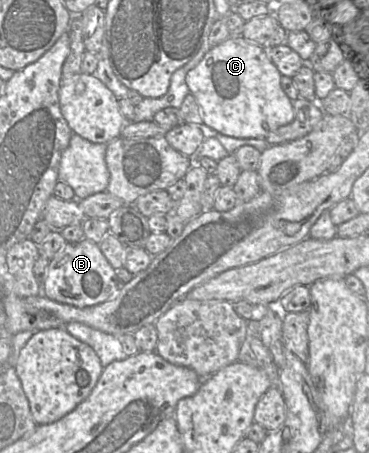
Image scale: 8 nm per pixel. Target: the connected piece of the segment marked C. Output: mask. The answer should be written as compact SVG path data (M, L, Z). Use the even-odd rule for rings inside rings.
M229 37L211 48L186 75L186 84L202 112L203 123L220 134L236 138L266 138L294 120L293 101L281 86L282 75L268 56L268 50L242 37Z

